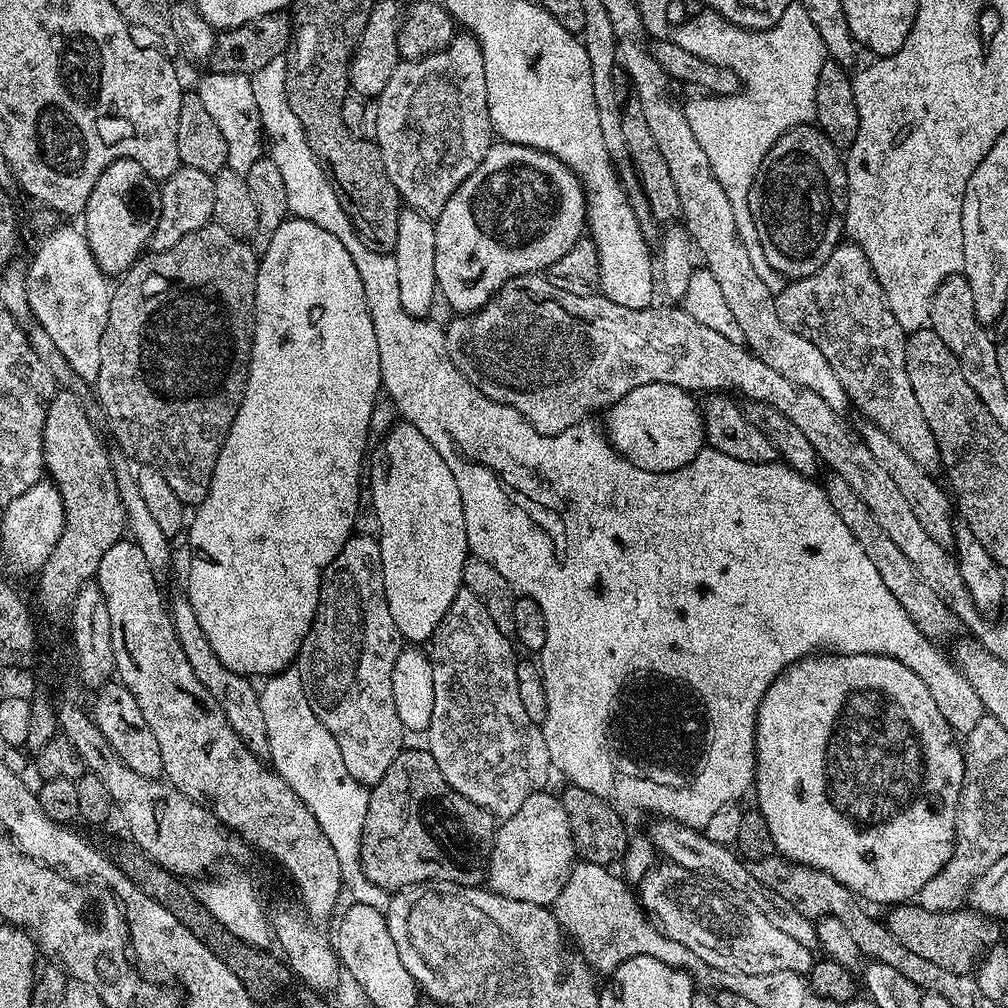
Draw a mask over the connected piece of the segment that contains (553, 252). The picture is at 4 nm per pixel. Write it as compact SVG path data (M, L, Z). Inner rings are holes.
M493 143L486 150L486 158L450 194L450 202L442 206L440 215L434 220L436 237L434 274L439 295L456 314L479 312L491 302L500 287L519 276L543 273L574 242L578 242L586 232L586 197L584 185L562 161L537 148L527 148L521 144Z

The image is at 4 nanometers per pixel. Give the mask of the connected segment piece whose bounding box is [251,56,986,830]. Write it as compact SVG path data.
M284 56L273 58L272 61L266 62L266 66L262 66L262 70L253 72L251 75L252 85L254 86L254 99L258 102L258 114L260 115L260 121L264 127L264 135L266 137L266 152L271 156L274 166L278 166L278 170L282 174L282 183L286 186L286 202L288 203L289 213L295 219L305 220L306 222L314 222L318 226L322 226L322 230L330 230L330 234L334 234L338 238L338 242L342 242L342 246L346 246L346 250L350 250L350 258L354 258L354 266L358 266L358 274L362 278L362 290L366 290L366 306L370 310L370 318L374 322L374 334L378 337L378 362L384 360L384 372L380 375L380 382L383 391L386 393L387 399L391 400L396 406L396 411L407 423L412 424L418 430L422 430L422 434L426 434L426 438L434 446L434 450L438 450L438 454L442 454L442 462L446 462L446 466L450 466L450 474L454 474L454 482L458 482L458 491L462 500L462 511L465 515L466 524L466 538L468 539L469 553L478 558L482 558L482 562L490 562L498 570L498 574L502 574L502 578L506 578L506 582L512 587L513 593L521 596L528 596L534 602L538 602L538 606L542 606L542 614L546 614L546 646L542 646L542 650L538 654L538 667L542 678L544 679L544 688L546 690L546 698L548 699L548 713L543 722L544 737L546 738L546 750L550 754L550 762L552 768L555 771L560 771L562 775L568 779L577 788L591 788L593 794L601 796L603 800L609 802L617 802L621 800L622 803L628 804L633 800L638 807L644 808L647 804L656 804L660 800L660 784L656 780L684 780L684 789L680 792L680 797L676 800L676 805L673 806L671 815L675 819L679 820L681 824L690 826L691 828L703 829L706 826L706 822L710 822L710 817L717 810L722 810L722 806L733 802L743 801L743 796L749 795L750 789L753 787L756 778L756 715L758 714L758 706L762 702L762 698L767 694L768 687L772 685L779 676L781 676L785 670L792 664L797 664L799 660L804 659L805 656L811 656L820 648L823 644L829 644L831 651L836 654L847 654L850 656L889 656L894 658L898 662L902 662L902 666L906 666L910 670L914 670L914 674L918 674L918 678L922 678L922 682L926 685L926 690L930 690L930 695L934 697L934 702L938 705L938 710L942 710L942 718L946 718L946 722L950 725L953 732L957 734L966 734L970 730L974 730L976 725L982 717L986 714L984 711L984 703L982 698L978 698L978 690L974 690L974 686L970 686L970 682L966 682L966 678L960 673L959 667L951 659L949 661L942 653L939 652L937 645L933 641L927 640L922 634L922 630L918 630L918 626L914 626L914 622L910 622L910 614L906 614L906 610L902 610L902 606L898 602L898 598L894 598L894 594L890 594L890 590L886 590L886 585L882 583L882 577L878 575L878 569L874 566L874 562L870 562L870 557L867 556L866 550L862 550L862 546L858 546L858 538L854 538L854 534L850 534L849 528L843 524L842 518L838 518L838 514L834 511L834 506L830 506L828 501L828 495L824 493L823 487L817 481L812 478L805 478L800 473L788 467L783 462L773 462L771 464L755 464L754 462L738 462L738 458L730 458L730 454L722 454L718 450L714 450L710 447L705 447L699 454L691 460L686 466L682 466L678 470L673 472L651 472L650 470L642 470L638 466L634 466L629 460L620 452L617 452L613 448L612 443L608 441L607 435L593 422L591 419L579 420L574 426L570 426L570 430L562 430L562 434L557 436L543 436L538 434L538 430L534 430L534 426L530 426L530 422L524 415L518 410L514 410L510 406L506 406L502 402L497 400L491 400L486 394L482 394L482 390L478 390L478 386L474 386L464 376L461 376L460 372L454 366L454 362L450 358L450 354L446 350L446 338L444 337L444 328L441 325L436 325L432 318L417 318L411 316L403 309L402 302L399 301L399 288L398 288L398 267L395 262L395 258L392 254L386 252L375 252L370 250L370 246L366 246L366 242L360 239L360 235L356 232L356 229L352 227L350 218L346 214L346 210L340 205L340 199L336 193L336 188L333 186L332 181L327 172L324 170L324 165L321 164L320 159L314 154L314 150L310 150L310 142L306 142L306 134L302 130L302 122L298 122L298 117L294 115L294 110L290 110L290 98L286 98L286 70L288 69L288 62Z

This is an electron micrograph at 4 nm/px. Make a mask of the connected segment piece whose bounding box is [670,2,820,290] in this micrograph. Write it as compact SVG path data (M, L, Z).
M798 2L786 6L786 10L780 15L780 20L772 28L759 30L741 28L736 21L728 19L720 12L704 10L697 20L687 18L682 23L677 23L670 37L672 43L682 50L690 50L690 54L698 54L698 58L706 58L706 62L732 68L734 74L738 74L738 78L742 81L743 94L735 96L700 94L697 95L700 96L697 100L692 100L689 104L685 103L683 110L690 122L690 130L694 130L698 142L702 142L702 150L706 150L706 158L710 158L712 169L722 190L726 190L726 198L730 198L730 206L734 206L734 222L740 232L740 240L750 254L750 262L754 262L754 270L758 270L760 277L766 280L773 290L781 287L782 277L764 260L758 230L750 214L749 192L766 154L773 148L776 139L801 123L800 96L806 95L807 92L809 95L810 88L809 85L807 88L806 85L800 84L800 68L808 64L808 40L816 42L819 38L814 22L810 22L810 14L806 14L806 10Z

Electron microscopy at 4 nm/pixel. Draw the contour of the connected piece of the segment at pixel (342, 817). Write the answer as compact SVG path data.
M289 666L283 672L267 677L263 684L259 694L262 718L266 721L267 757L286 786L306 802L318 826L322 826L322 834L326 834L342 870L343 899L348 904L387 909L389 893L370 882L366 870L360 865L362 826L366 826L369 789L350 778L350 770L346 770L346 762L342 762L342 750L338 750L334 734L322 726L312 701L308 699L299 668Z

